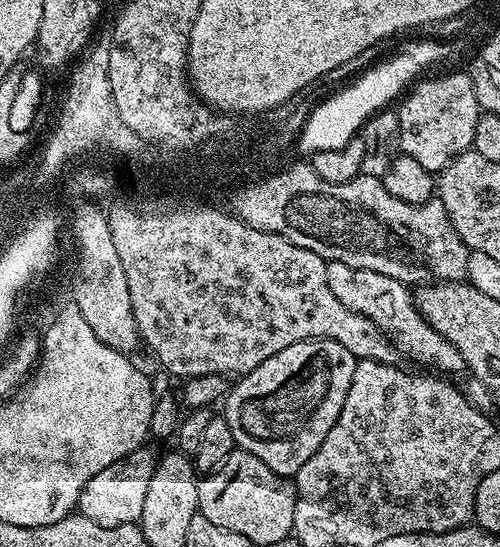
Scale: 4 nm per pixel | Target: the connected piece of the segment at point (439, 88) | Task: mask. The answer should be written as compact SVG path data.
M467 72L448 73L445 77L432 76L417 80L403 94L398 112L401 154L415 159L421 167L426 167L426 171L436 175L455 157L472 148L474 131L478 127L482 110L472 86L471 76Z

